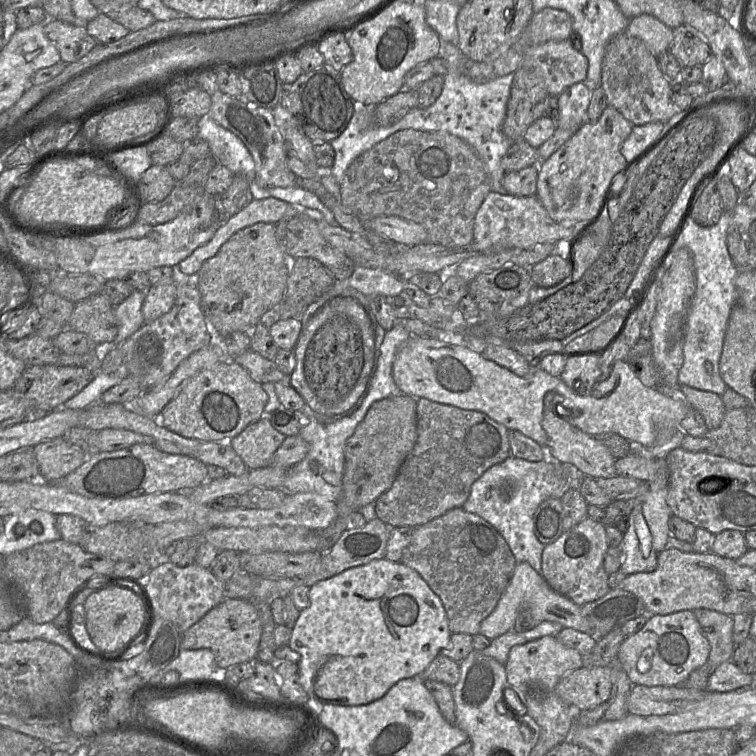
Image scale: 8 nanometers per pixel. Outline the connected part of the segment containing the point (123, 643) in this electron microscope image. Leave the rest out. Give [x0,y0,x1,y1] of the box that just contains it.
[83,588,146,658]

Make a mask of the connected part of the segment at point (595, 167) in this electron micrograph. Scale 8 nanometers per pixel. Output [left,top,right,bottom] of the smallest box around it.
[537,105,633,223]

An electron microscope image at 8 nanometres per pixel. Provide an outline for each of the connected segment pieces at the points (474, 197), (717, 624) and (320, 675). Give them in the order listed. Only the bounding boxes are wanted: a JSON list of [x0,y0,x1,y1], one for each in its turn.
[[340,129,492,248],[694,609,735,673],[289,558,452,706]]

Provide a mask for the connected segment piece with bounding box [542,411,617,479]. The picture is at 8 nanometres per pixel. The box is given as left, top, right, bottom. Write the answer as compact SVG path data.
M548 411L544 414L542 427L549 438L549 443L545 450L547 457L550 459L563 464L572 464L583 472L585 476L594 479L614 478L617 476L614 466L616 458L597 437L570 425L553 411Z

